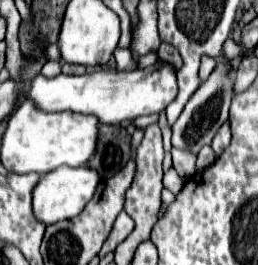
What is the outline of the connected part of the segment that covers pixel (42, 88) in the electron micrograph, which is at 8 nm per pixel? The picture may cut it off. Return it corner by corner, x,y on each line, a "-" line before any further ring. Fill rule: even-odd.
156,62
148,68
136,68
132,72
116,72
116,70
96,70
84,76
66,76
60,74
56,78
46,78
38,74
32,78
28,92
24,94
38,110
56,112
56,110
72,110
80,114
92,114
102,124
118,124
122,120
132,120
136,116
148,116
164,110
178,94
176,70
168,62

